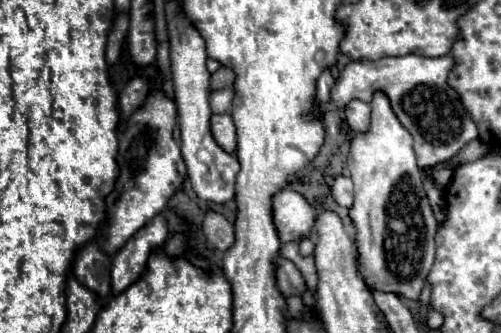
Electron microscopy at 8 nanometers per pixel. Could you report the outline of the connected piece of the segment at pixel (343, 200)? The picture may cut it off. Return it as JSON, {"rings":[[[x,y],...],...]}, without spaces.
{"rings":[[[338,176],[332,184],[332,198],[336,204],[350,208],[352,206],[352,180],[348,176]]]}

